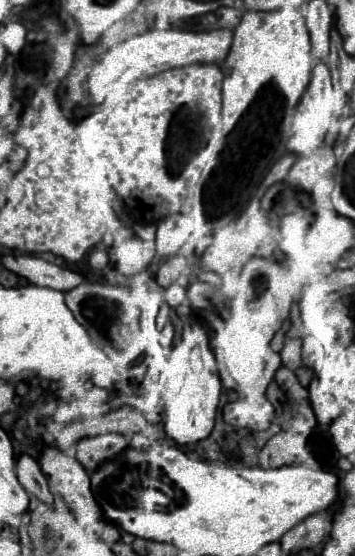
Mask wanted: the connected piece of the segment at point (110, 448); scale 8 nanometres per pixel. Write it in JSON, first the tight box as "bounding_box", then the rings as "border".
{"bounding_box":[77,434,129,472],"border":[[[99,434],[93,438],[83,438],[77,442],[77,460],[85,466],[85,470],[93,472],[101,462],[107,462],[109,458],[117,458],[121,450],[129,448],[129,438],[123,434]]]}

